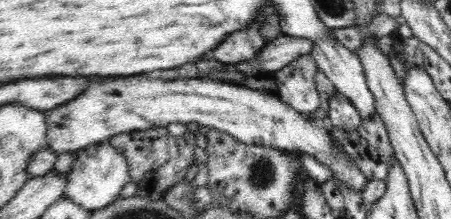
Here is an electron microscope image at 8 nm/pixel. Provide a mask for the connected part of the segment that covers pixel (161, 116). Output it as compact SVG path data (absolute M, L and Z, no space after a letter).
M143 75L142 77L143 79L131 79L131 81L107 79L107 81L89 83L89 89L83 95L75 97L73 101L69 101L65 105L57 107L57 109L46 112L48 130L43 146L55 155L63 155L76 152L89 144L103 143L107 138L118 133L127 133L136 129L152 128L153 126L166 126L173 122L186 125L190 121L196 121L198 125L208 125L210 129L231 134L245 145L271 147L291 153L307 153L331 169L331 172L337 176L337 180L343 180L345 184L355 188L357 192L367 181L366 177L361 175L358 169L340 151L335 149L326 130L317 128L303 114L300 114L289 104L271 93L235 86L228 84L227 81L216 82L210 79L203 81L180 77L177 80L166 82L151 75Z

